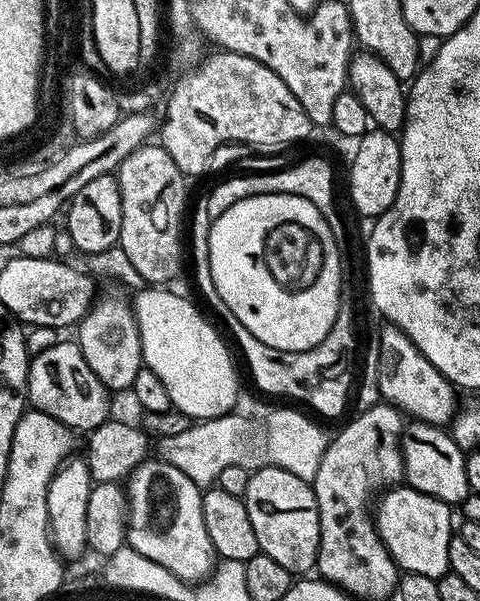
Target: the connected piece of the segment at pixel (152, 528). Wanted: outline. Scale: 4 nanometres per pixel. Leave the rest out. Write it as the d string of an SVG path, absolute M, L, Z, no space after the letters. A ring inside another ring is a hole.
M158 457L145 458L127 476L128 546L192 585L208 579L215 568L211 537L203 525L202 494L186 473Z

